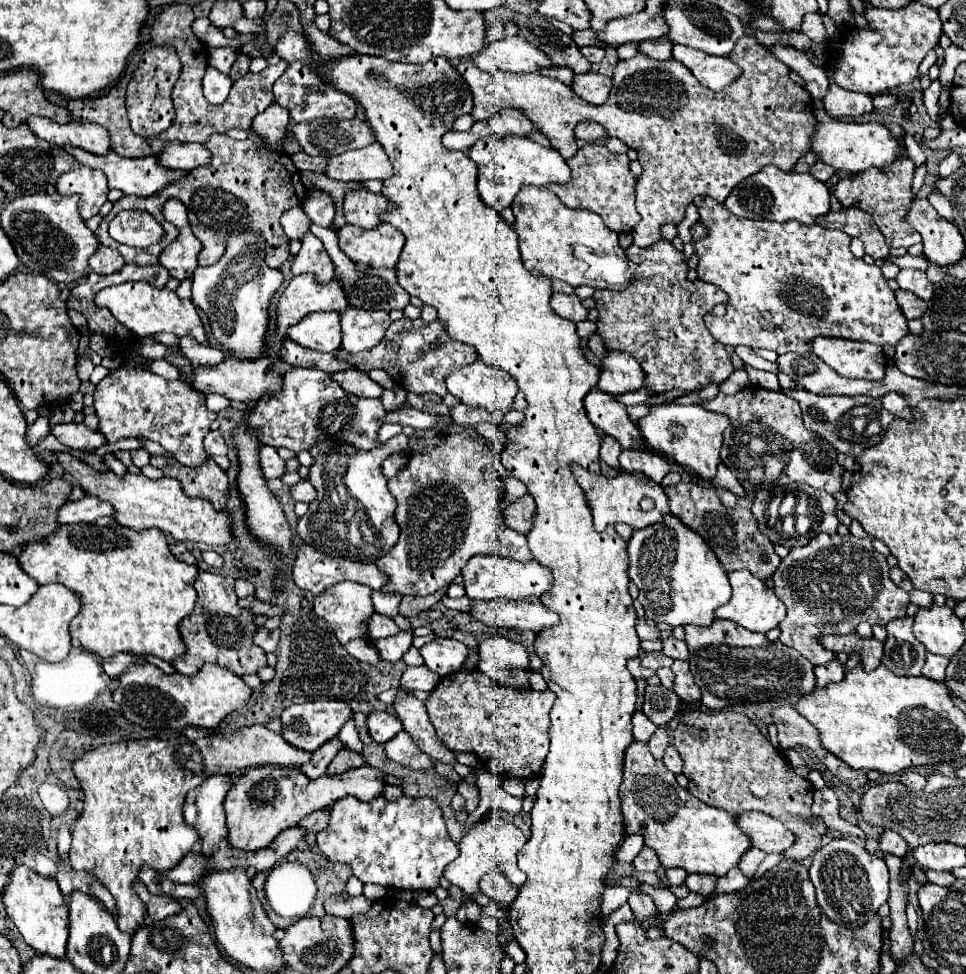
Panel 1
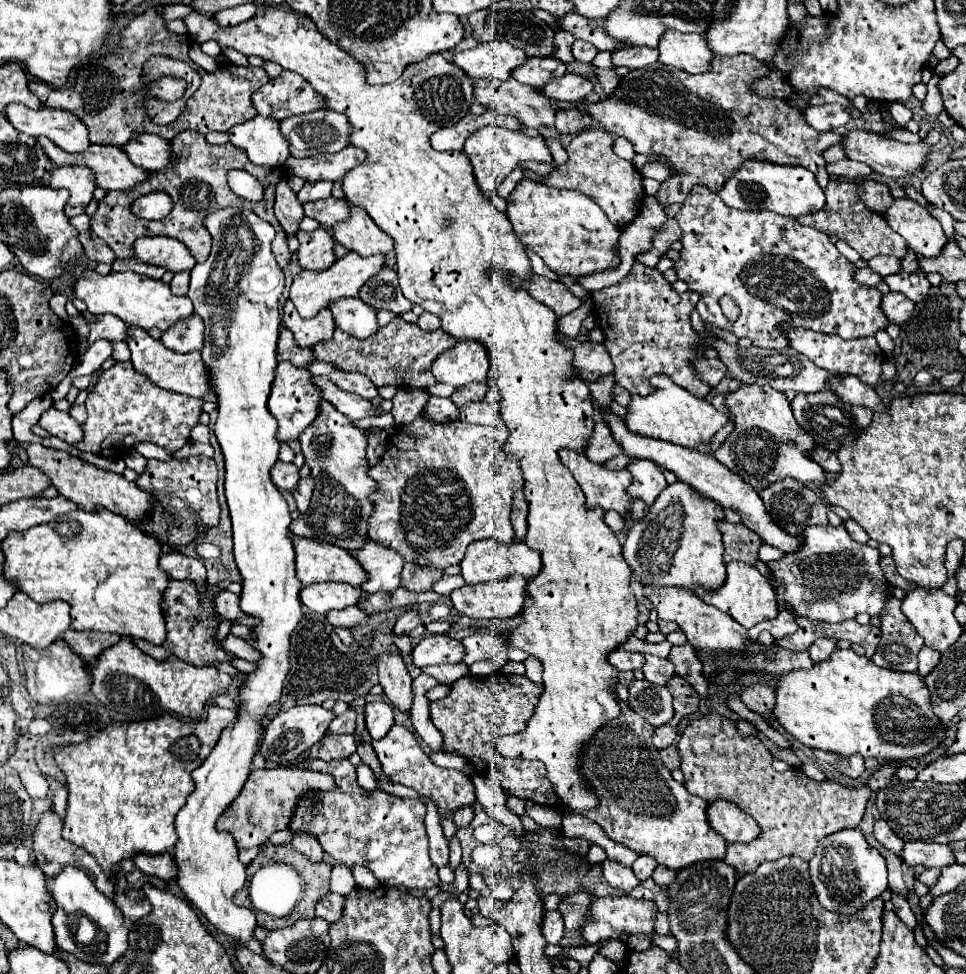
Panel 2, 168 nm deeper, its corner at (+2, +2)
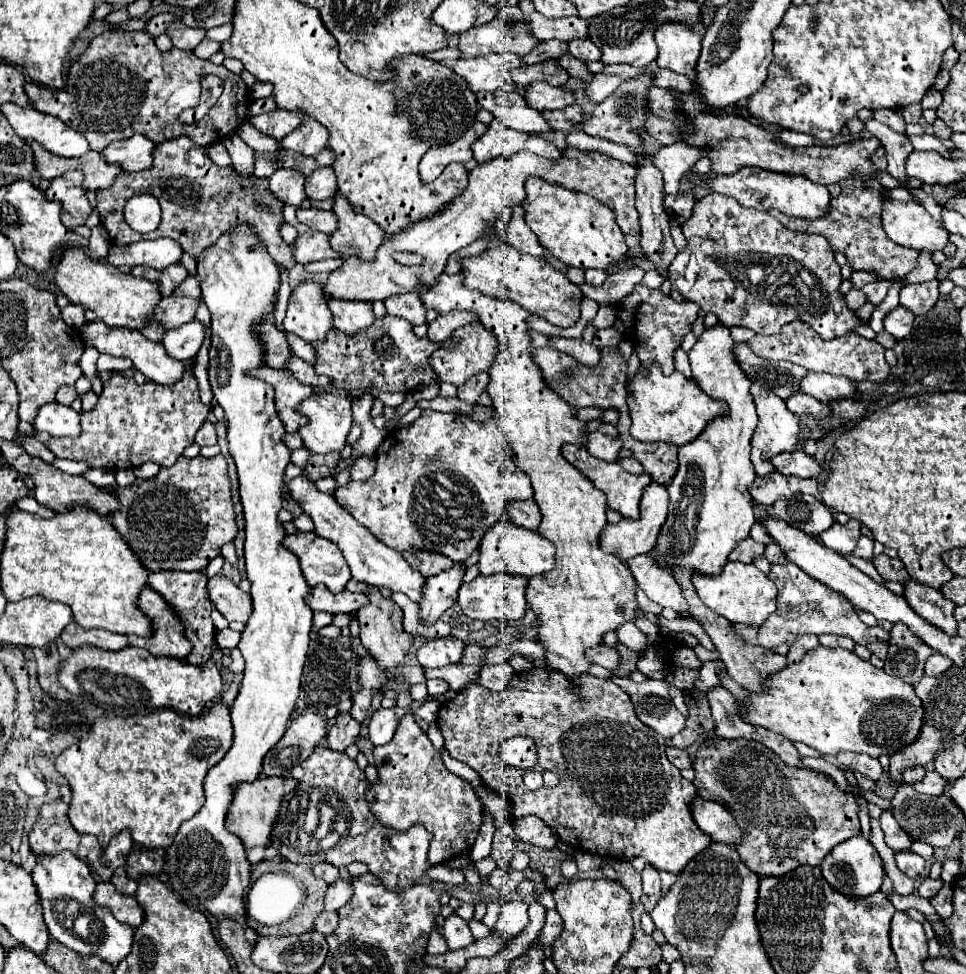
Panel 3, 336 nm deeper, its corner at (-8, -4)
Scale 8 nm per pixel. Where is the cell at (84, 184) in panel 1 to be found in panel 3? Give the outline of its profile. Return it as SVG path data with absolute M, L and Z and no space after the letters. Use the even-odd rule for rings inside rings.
M66 172L54 178L44 194L48 200L62 204L62 224L70 230L82 226L92 212L86 192L82 190L82 174L78 172Z

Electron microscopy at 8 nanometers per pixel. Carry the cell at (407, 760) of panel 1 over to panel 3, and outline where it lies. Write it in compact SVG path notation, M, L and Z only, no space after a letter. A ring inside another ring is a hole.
M410 714L402 718L388 744L374 748L374 766L378 770L378 782L366 790L366 802L384 826L408 830L412 824L422 824L432 834L428 850L430 864L444 864L456 856L470 854L482 826L482 802L478 802L470 782L454 776L444 766L440 752Z

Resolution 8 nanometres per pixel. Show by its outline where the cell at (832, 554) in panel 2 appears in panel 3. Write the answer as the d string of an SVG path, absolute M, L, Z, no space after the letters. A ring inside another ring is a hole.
M848 520L846 524L834 522L828 530L822 532L822 542L828 548L838 550L842 554L852 554L854 546L860 538L860 528L862 528L862 524L858 520Z

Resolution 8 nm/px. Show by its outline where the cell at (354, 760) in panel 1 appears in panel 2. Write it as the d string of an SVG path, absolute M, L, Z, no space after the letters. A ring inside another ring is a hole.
M326 736L318 748L318 758L324 762L342 760L356 752L354 736Z

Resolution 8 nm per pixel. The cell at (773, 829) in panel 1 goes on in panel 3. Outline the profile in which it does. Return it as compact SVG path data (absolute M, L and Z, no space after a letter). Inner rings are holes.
M696 796L690 802L690 812L694 822L702 832L706 832L714 842L726 842L726 844L738 844L742 838L742 832L738 830L738 824L734 822L732 814L714 800L702 800Z

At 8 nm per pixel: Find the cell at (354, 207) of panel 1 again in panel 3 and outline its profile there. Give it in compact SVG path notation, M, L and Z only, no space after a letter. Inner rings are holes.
M298 208L298 214L296 214L298 222L306 224L308 228L312 230L318 230L318 232L324 232L324 234L332 234L334 226L338 224L334 214L330 210L318 210L318 208Z

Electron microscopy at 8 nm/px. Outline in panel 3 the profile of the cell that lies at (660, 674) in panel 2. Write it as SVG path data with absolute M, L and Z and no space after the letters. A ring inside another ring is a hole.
M670 686L670 698L672 698L672 704L678 708L678 712L680 712L684 718L688 718L688 708L686 708L686 704L684 704L684 694L682 694L682 690L678 690L676 686Z

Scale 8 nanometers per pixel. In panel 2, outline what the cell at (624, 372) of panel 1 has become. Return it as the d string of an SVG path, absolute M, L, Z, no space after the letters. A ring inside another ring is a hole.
M566 340L566 344L574 352L574 366L582 372L584 380L598 382L598 378L604 378L608 374L614 374L614 364L602 344L594 342L576 342Z

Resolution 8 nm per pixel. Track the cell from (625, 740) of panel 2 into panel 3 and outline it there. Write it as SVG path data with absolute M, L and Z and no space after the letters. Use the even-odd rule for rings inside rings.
M544 666L514 674L504 692L492 692L476 682L468 682L462 690L458 690L456 698L440 704L436 724L444 736L444 748L448 748L450 756L476 770L486 788L512 800L514 818L522 818L526 814L538 816L554 830L560 842L574 850L600 854L606 860L632 860L640 856L656 870L680 874L686 862L712 842L712 838L698 830L696 822L690 818L688 802L696 796L694 784L682 778L680 770L672 766L664 754L666 740L636 718L630 696L612 680L596 678L592 674L568 678L558 670ZM514 736L534 740L538 754L534 770L550 770L558 774L558 786L534 792L526 790L522 784L524 770L508 766L500 758L502 742Z

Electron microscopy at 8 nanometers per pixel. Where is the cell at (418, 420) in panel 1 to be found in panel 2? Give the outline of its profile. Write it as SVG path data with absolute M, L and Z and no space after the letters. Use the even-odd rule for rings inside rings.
M314 376L312 380L316 380L316 384L322 388L324 392L324 400L328 400L332 406L336 406L338 412L346 414L348 418L352 420L362 420L362 418L368 418L368 416L382 416L384 412L374 406L370 400L364 400L352 392L346 392L346 390L340 390L336 388L336 384L332 384L330 380L324 380L320 376Z

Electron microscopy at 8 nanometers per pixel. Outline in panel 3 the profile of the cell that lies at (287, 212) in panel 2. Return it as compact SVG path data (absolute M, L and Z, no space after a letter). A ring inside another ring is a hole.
M278 168L270 176L270 190L274 196L278 196L282 202L292 204L300 208L302 200L306 198L304 194L304 174L296 168Z

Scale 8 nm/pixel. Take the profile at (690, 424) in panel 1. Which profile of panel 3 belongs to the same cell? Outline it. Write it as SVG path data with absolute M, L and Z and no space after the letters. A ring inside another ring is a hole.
M652 364L648 368L640 366L636 376L630 380L628 390L630 394L626 402L632 416L630 434L640 442L660 440L660 442L674 442L676 446L684 446L692 442L712 418L726 414L726 404L722 400L708 396L694 380L688 380L680 372L672 372L670 376L664 376L658 364Z

